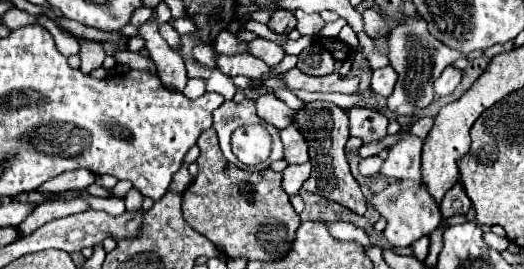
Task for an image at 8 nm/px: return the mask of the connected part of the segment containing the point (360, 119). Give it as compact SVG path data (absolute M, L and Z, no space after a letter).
M352 108L350 110L350 136L358 136L362 142L372 142L386 136L388 118L370 108Z

